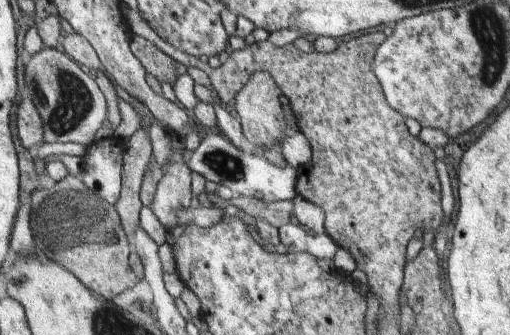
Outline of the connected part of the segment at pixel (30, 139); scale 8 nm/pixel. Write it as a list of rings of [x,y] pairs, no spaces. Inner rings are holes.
[[[33,98],[22,99],[16,113],[18,137],[26,149],[44,143],[42,119],[33,103]]]

